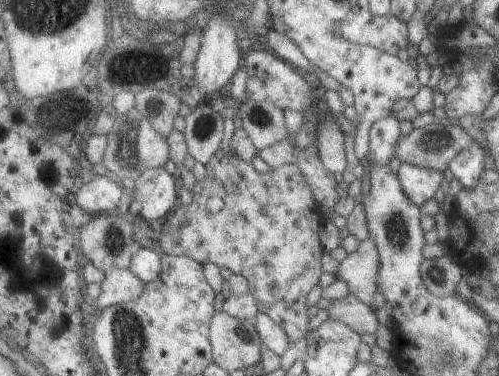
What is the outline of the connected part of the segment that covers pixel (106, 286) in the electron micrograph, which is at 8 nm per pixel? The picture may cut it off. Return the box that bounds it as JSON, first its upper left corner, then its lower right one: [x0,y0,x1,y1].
[96,268,144,310]

